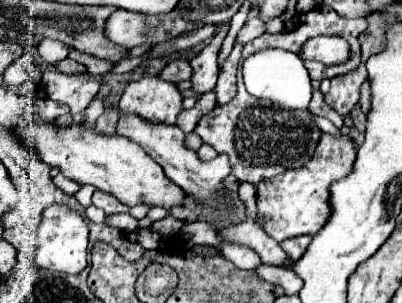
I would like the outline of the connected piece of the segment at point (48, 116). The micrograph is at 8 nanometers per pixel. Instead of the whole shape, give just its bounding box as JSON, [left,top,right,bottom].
[36,90,70,121]

